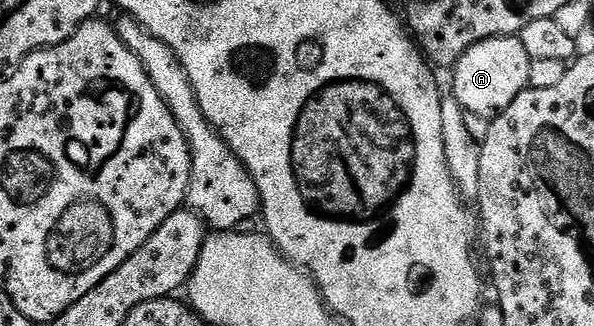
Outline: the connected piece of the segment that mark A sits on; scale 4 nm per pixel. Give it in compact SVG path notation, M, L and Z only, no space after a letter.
M498 36L485 42L477 42L477 46L467 50L455 63L455 77L451 80L450 91L464 112L494 118L504 112L529 87L531 61L519 36Z

